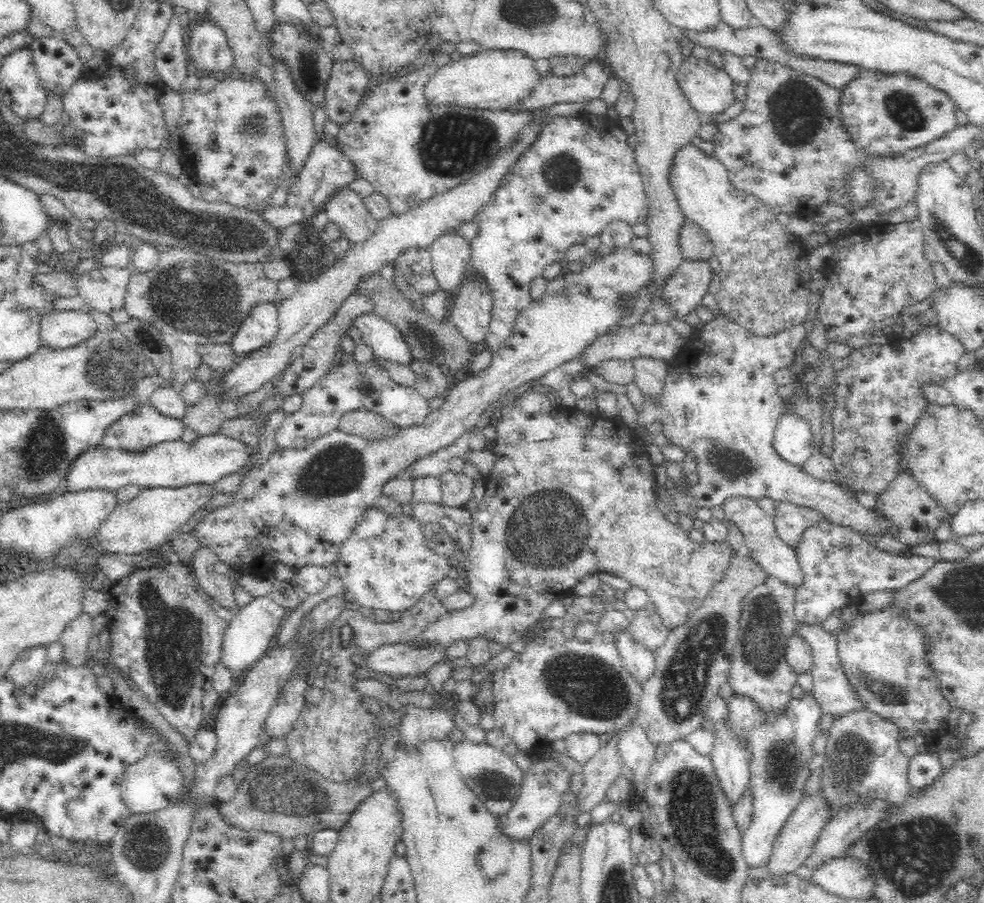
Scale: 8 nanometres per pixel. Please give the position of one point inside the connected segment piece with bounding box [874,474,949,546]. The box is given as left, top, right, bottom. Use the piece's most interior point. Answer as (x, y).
(909, 506)

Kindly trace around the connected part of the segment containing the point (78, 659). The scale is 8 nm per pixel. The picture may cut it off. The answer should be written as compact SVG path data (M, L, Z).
M82 614L76 622L67 626L59 638L59 647L61 648L59 663L66 666L90 664L87 657L87 646L91 632L91 624L87 614Z

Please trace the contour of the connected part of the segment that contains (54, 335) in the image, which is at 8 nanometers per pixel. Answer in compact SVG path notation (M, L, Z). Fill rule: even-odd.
M85 310L55 312L39 316L39 346L50 350L62 350L76 346L95 333L96 323Z

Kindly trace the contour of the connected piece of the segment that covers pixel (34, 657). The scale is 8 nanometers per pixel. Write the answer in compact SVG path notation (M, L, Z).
M30 647L8 665L3 679L15 687L22 688L30 683L38 683L41 680L42 670L47 666L45 647Z

